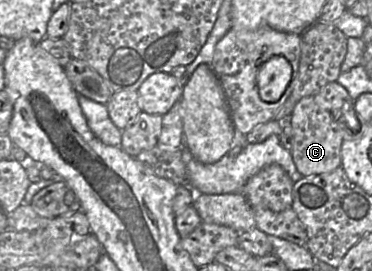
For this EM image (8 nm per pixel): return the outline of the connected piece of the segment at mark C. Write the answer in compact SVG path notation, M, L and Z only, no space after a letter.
M336 81L322 87L317 93L303 97L291 113L292 150L295 166L303 176L329 173L341 165L340 148L343 140L353 139L349 117L354 114L348 92Z

